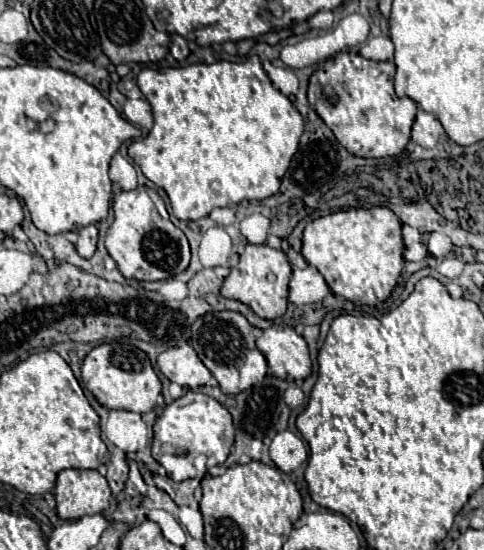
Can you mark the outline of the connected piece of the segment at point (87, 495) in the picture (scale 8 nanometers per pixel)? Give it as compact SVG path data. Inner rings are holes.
M62 470L58 474L56 480L56 488L54 488L54 496L56 496L56 512L60 518L64 520L78 520L82 516L92 516L92 514L102 514L108 510L110 500L112 500L112 492L108 486L108 480L98 472L98 470Z

